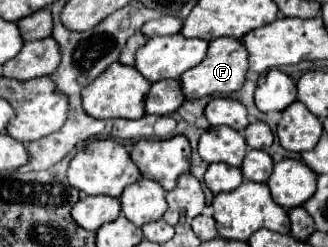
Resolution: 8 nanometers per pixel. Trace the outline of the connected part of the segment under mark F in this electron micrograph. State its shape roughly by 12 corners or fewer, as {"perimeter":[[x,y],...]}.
{"perimeter":[[240,39],[210,41],[180,77],[184,99],[234,93],[248,71]]}

